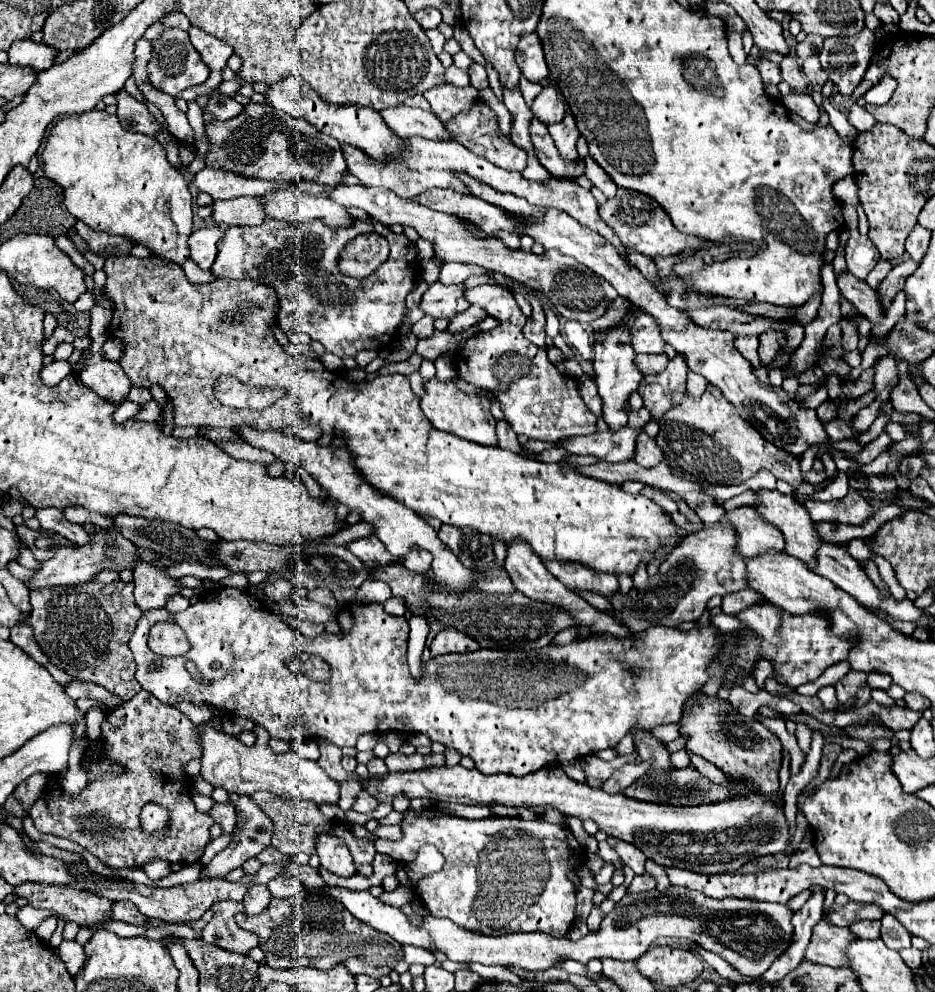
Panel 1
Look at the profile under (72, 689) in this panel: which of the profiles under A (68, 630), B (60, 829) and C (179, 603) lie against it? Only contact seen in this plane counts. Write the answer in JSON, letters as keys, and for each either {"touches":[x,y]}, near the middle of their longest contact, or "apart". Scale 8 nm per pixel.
{"A":{"touches":[101,685]},"B":{"touches":[116,707]},"C":"apart"}

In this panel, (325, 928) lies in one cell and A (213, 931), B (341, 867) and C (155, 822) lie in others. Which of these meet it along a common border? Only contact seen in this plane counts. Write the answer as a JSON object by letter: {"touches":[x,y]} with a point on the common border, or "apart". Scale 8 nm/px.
{"A":{"touches":[245,929]},"B":"apart","C":"apart"}

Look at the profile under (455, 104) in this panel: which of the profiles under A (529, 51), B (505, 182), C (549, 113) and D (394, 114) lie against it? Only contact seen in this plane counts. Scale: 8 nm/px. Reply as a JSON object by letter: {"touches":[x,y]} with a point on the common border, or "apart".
{"A":"apart","B":"apart","C":"apart","D":{"touches":[437,117]}}

